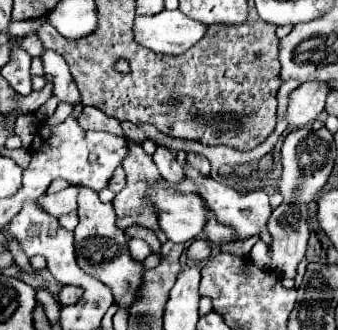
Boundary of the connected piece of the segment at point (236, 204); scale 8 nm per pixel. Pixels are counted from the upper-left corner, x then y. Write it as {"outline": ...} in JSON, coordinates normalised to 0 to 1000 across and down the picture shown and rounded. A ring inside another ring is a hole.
{"outline":[[[556,494],[544,500],[544,518],[556,530],[556,542],[568,542],[586,567],[586,591],[615,615],[615,627],[639,645],[645,670],[651,676],[669,676],[669,682],[686,682],[698,694],[698,706],[710,712],[710,724],[728,724],[740,712],[763,712],[769,694],[781,694],[793,682],[793,664],[799,664],[799,615],[793,615],[793,591],[787,579],[746,579],[734,591],[704,591],[692,573],[633,548],[627,536],[609,536],[598,530],[592,518],[574,518],[574,506],[562,506]]]}

